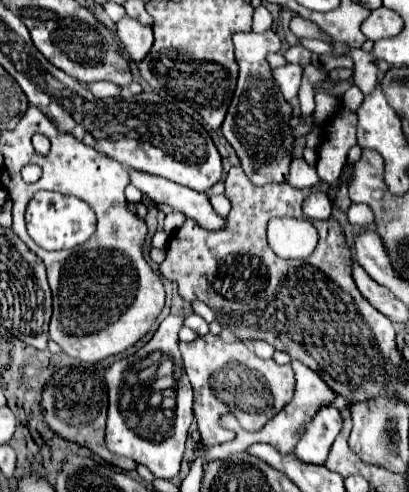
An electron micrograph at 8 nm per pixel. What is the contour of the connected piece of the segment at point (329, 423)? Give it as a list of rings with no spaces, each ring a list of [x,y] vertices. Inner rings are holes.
[[[324,406],[316,412],[316,418],[308,422],[304,436],[298,440],[294,454],[306,464],[324,464],[328,450],[338,436],[342,426],[340,410],[334,406]]]

